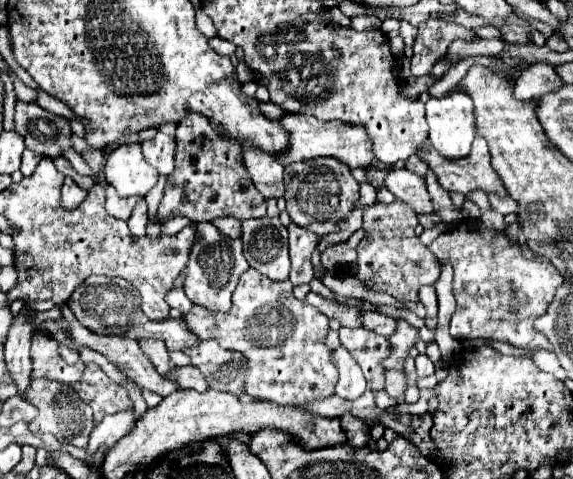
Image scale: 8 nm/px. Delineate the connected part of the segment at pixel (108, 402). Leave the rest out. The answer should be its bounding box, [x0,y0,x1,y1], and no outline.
[72,364,132,422]

